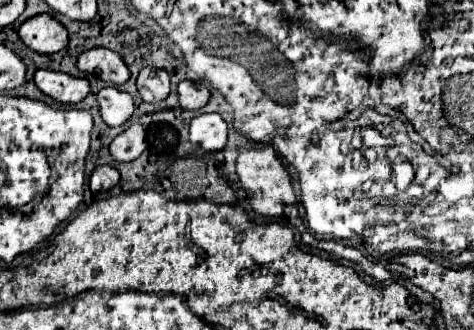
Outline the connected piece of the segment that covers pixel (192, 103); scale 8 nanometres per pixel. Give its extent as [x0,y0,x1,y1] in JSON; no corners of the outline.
[177,80,209,112]

